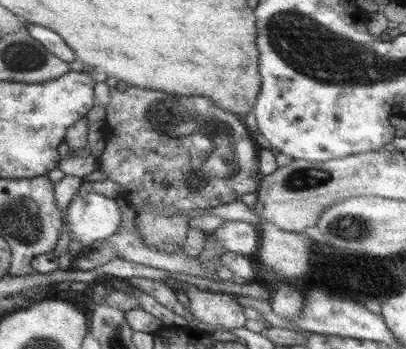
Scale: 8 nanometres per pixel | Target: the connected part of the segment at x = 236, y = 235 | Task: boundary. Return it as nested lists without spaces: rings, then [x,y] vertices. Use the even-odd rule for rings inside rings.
[[[230,220],[224,223],[219,230],[205,234],[205,237],[218,240],[223,249],[228,252],[251,256],[259,250],[261,238],[258,225],[240,220]]]

